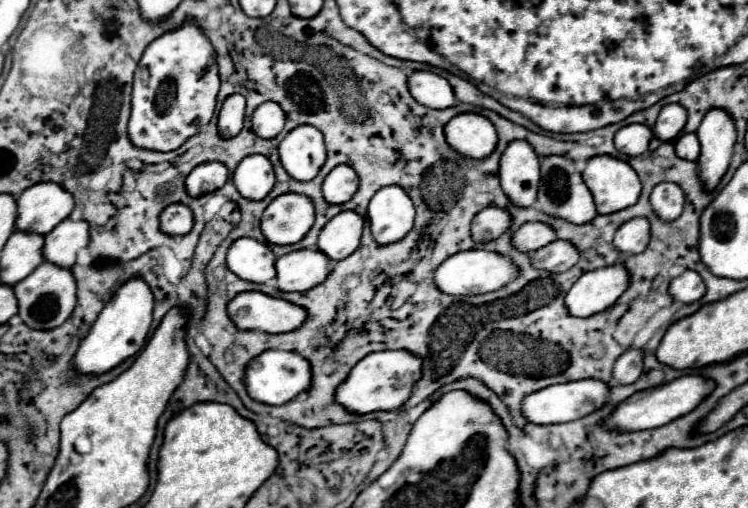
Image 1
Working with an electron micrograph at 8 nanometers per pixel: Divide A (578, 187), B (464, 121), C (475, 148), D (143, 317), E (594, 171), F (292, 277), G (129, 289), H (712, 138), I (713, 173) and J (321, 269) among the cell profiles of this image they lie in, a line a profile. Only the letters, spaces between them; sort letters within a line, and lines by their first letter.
A
B C
D G
E
F J
H I

